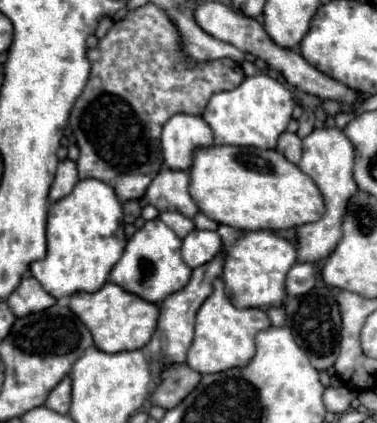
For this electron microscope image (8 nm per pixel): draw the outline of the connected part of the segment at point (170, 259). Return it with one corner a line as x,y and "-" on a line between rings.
154,218
128,240
122,258
110,272
110,280
148,302
160,304
166,296
182,290
192,276
192,268
186,268
182,260
180,246
182,240
160,218

